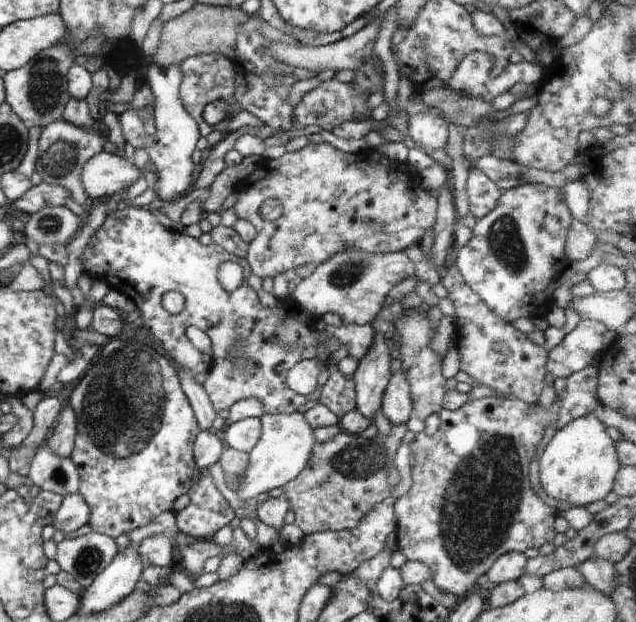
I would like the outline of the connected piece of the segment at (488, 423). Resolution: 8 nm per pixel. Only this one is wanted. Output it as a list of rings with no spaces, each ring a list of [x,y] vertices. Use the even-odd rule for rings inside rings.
[[[587,366],[580,371],[570,374],[567,377],[567,385],[565,386],[564,392],[561,396],[555,398],[552,404],[547,405],[547,407],[550,407],[548,410],[545,410],[545,408],[543,408],[545,405],[541,403],[529,405],[519,399],[505,400],[495,397],[483,397],[475,400],[469,399],[466,403],[462,404],[460,408],[454,411],[442,408],[438,412],[441,423],[437,433],[429,437],[421,432],[421,434],[419,434],[419,442],[417,442],[417,436],[415,436],[414,441],[409,444],[414,456],[411,462],[413,485],[409,491],[401,496],[401,498],[398,498],[394,504],[397,549],[407,557],[408,561],[425,563],[428,568],[431,569],[430,578],[441,592],[451,592],[451,594],[457,596],[457,600],[459,601],[476,588],[478,582],[484,579],[486,572],[491,568],[495,560],[507,554],[509,550],[524,553],[526,550],[529,550],[529,548],[541,548],[541,546],[547,544],[547,542],[553,543],[553,539],[556,535],[553,522],[556,516],[552,513],[553,508],[547,505],[543,499],[537,497],[535,491],[532,489],[528,476],[529,464],[531,464],[531,461],[533,461],[533,458],[537,455],[539,442],[541,442],[544,430],[549,424],[555,426],[555,428],[559,430],[572,420],[591,414],[600,405],[600,400],[597,398],[598,369],[598,367]]]

